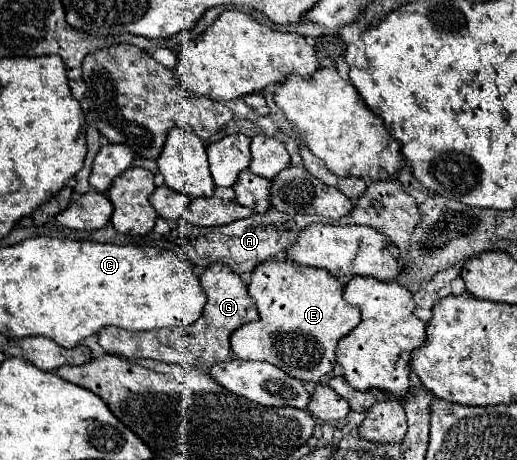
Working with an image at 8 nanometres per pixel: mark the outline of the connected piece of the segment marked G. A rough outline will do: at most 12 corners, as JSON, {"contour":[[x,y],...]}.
{"contour":[[221,263],[201,275],[203,317],[143,333],[105,327],[99,345],[209,371],[231,361],[229,337],[259,313]]}

